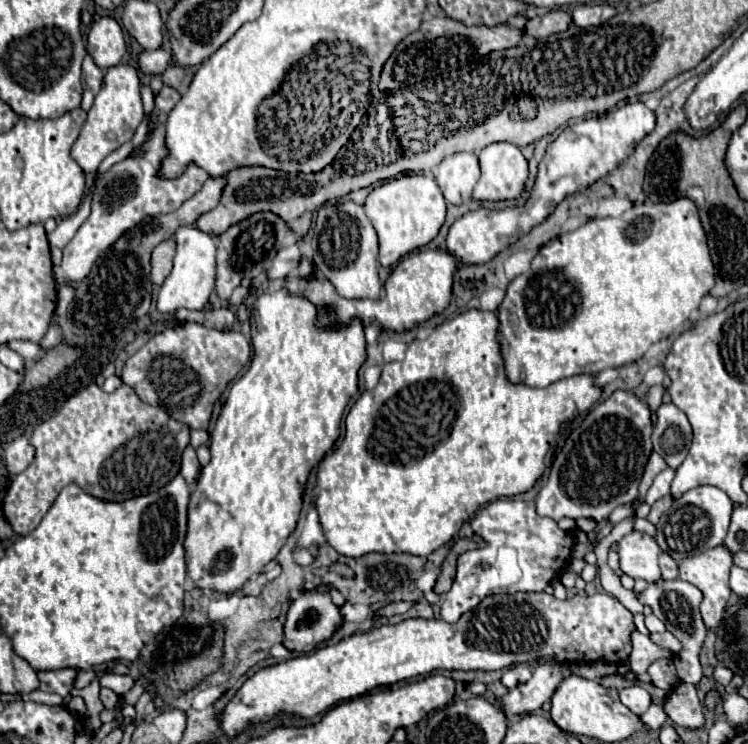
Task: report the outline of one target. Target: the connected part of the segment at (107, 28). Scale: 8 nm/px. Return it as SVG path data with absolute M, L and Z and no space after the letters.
M108 16L102 18L100 22L94 22L88 32L86 50L94 58L96 66L100 66L102 70L120 64L126 52L126 44L118 22Z

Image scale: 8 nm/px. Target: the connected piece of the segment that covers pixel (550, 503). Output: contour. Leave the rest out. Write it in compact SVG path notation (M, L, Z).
M616 390L608 400L596 404L556 454L548 482L536 496L536 512L556 522L564 516L602 522L614 508L630 504L652 454L650 414L650 406L626 390Z

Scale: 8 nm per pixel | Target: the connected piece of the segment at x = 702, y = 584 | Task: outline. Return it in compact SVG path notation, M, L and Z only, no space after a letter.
M720 544L698 556L680 560L678 566L680 578L704 592L704 600L700 604L702 620L706 628L716 628L724 616L726 602L732 594L728 586L732 554L728 554L728 548Z

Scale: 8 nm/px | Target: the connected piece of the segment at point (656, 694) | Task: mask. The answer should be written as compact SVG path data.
M638 682L638 684L640 684L640 686L644 686L644 688L648 690L648 694L652 696L652 702L654 702L654 704L664 704L664 702L666 702L666 698L668 698L668 692L666 692L666 690L656 688L652 682L644 682L644 684L642 684L642 682Z

